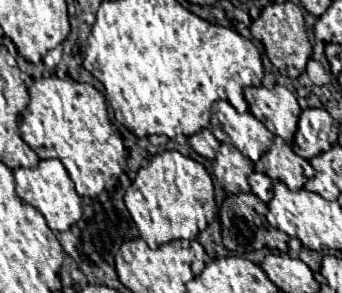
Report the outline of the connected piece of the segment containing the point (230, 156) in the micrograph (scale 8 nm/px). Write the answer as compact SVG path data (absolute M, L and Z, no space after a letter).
M223 143L213 161L213 173L227 193L247 193L247 177L253 173L253 163L243 157L233 145Z

